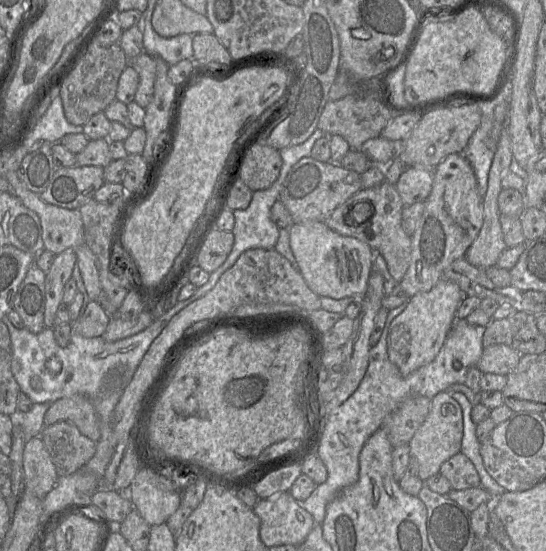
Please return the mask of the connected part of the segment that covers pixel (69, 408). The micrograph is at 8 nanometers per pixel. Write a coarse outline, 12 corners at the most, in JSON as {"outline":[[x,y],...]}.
{"outline":[[84,395],[51,404],[44,425],[72,422],[94,442],[100,438],[94,405]]}

